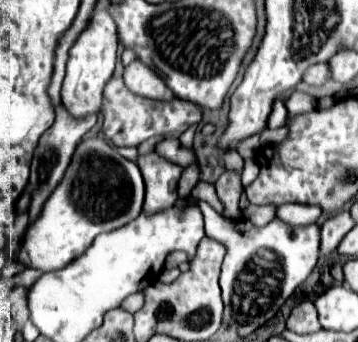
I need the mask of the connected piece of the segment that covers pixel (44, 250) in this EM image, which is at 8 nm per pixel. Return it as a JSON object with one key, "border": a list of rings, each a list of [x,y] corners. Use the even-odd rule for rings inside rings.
{"border":[[[103,138],[83,140],[73,154],[63,182],[45,202],[41,216],[27,228],[19,262],[43,272],[65,268],[91,246],[97,234],[117,230],[137,218],[141,214],[143,196],[145,184],[135,162],[123,158]]]}

